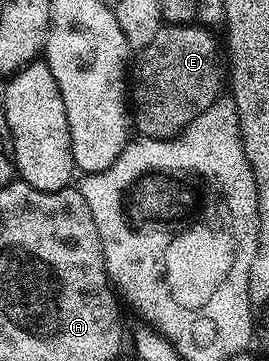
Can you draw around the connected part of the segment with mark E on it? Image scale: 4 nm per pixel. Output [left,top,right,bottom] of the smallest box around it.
[128,25,224,139]

